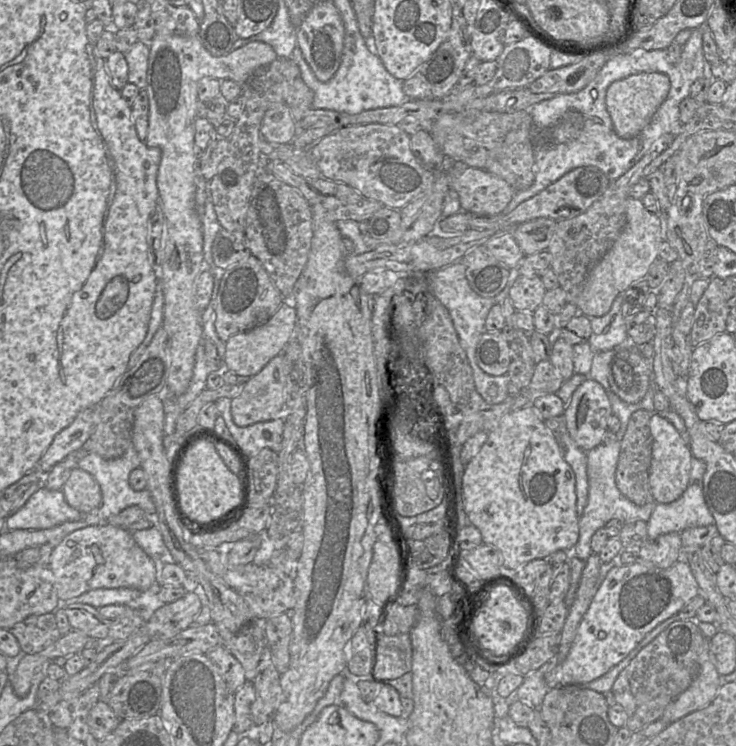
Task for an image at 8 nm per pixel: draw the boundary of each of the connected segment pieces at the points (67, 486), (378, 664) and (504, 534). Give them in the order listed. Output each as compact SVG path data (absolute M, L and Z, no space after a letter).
M75 468L61 490L67 503L83 514L100 507L102 493L98 482L85 470Z
M410 631L393 636L377 634L375 663L372 670L374 679L382 681L395 679L411 672L405 665L405 654L412 649Z
M527 405L505 415L498 425L488 432L486 442L478 454L466 465L462 476L462 501L464 511L471 525L478 528L481 532L483 544L493 545L499 550L502 558L502 565L510 570L518 570L524 564L535 559L544 559L554 552L571 549L579 540L580 516L578 515L576 506L575 474L570 465L565 461L552 431L547 428L544 420L541 413L533 405Z

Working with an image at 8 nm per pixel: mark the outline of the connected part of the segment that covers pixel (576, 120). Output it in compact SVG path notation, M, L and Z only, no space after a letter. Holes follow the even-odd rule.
M693 29L690 38L682 46L680 60L676 64L668 63L666 60L665 49L635 50L631 53L615 54L606 62L596 77L579 92L558 95L554 98L543 100L531 106L528 110L521 110L529 111L534 124L535 179L530 188L515 193L503 213L510 213L520 203L537 195L566 173L577 167L595 167L602 171L610 181L615 181L647 152L663 152L681 130L682 123L679 117L680 102L689 96L691 85L695 80L703 76L705 57L703 54L702 43L702 31L700 29ZM640 72L659 72L666 74L670 80L670 90L666 99L659 106L649 124L637 136L630 139L621 138L614 130L611 116L606 107L606 92L608 87L614 81Z

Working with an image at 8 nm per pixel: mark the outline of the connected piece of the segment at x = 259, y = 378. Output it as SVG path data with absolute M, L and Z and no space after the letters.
M284 355L274 357L258 374L246 380L241 393L231 399L231 414L233 421L241 427L274 419L285 419L287 416L287 401L291 396L291 371L293 363Z

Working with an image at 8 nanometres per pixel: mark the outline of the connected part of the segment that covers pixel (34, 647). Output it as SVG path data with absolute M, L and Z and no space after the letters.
M54 613L30 615L8 630L17 638L23 654L39 653L61 637Z

